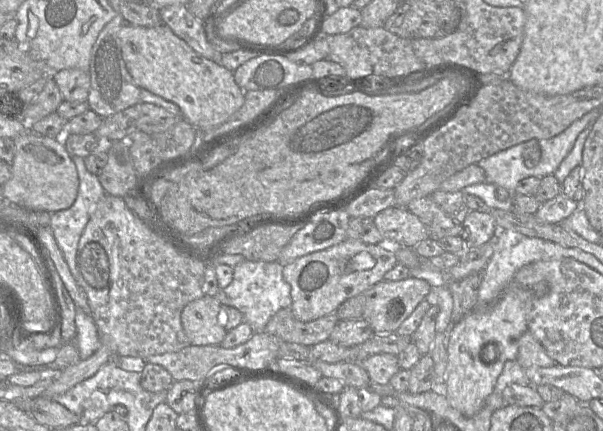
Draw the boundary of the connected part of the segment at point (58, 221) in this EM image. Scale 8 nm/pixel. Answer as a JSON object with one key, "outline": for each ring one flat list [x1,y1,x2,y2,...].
{"outline":[[71,156,71,157,76,165,78,178,79,178,78,194,75,202,70,208,50,213,51,215,50,228,52,230,54,238,56,239,56,243,58,244,60,250,62,251,62,254,70,269,72,276,77,281,74,275,74,270,75,270,74,260,79,240,91,215,95,211,98,203,101,201,101,199,103,199,106,196,107,193,102,187,98,179,98,176,91,174,87,170,84,158,79,156]]}

